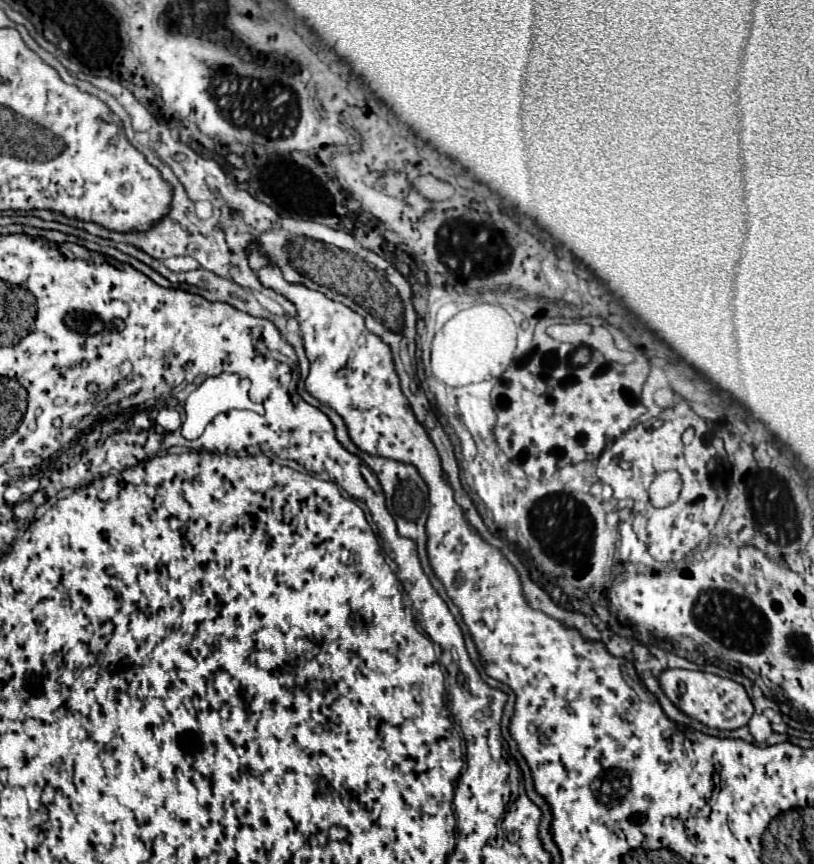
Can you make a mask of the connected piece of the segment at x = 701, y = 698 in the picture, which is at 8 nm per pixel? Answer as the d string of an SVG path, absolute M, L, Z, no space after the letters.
M666 670L664 674L660 674L660 686L674 706L710 728L736 730L746 726L754 716L754 706L744 686L736 684L730 678L720 678L716 674L700 670Z

